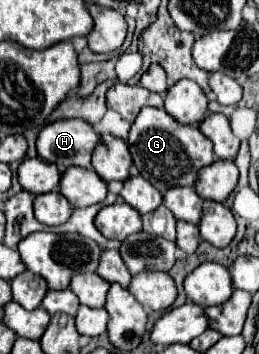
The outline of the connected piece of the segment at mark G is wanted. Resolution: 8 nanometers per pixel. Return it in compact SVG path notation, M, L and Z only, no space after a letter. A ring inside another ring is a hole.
M143 107L139 111L135 123L131 125L127 143L139 175L151 181L161 193L171 187L191 187L199 169L215 161L213 143L195 125L181 125L171 115L167 115L167 111L157 107Z

